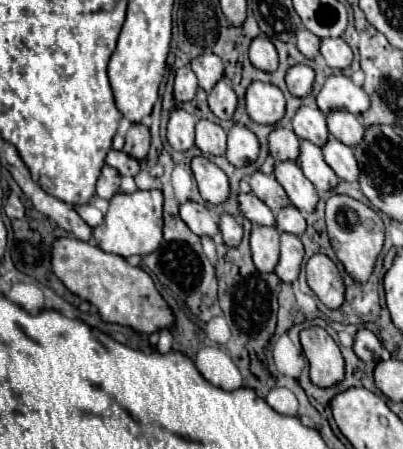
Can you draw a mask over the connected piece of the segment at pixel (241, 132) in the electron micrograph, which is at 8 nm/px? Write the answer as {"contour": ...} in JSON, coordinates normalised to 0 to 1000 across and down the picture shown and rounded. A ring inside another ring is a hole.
{"contour":[[[581,276],[566,294],[566,330],[561,330],[561,352],[581,370],[605,370],[615,361],[630,361],[640,347],[645,321],[640,307],[625,290],[615,290],[600,276]]]}

